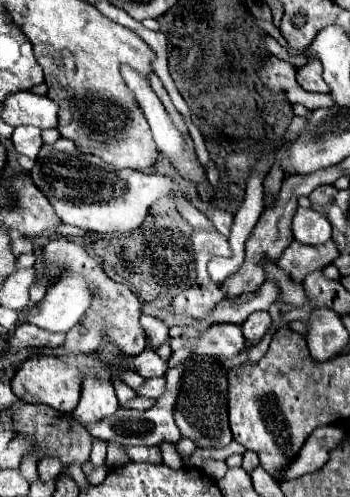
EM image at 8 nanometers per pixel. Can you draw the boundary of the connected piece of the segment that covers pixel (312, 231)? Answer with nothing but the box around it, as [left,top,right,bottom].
[293,208,331,246]

